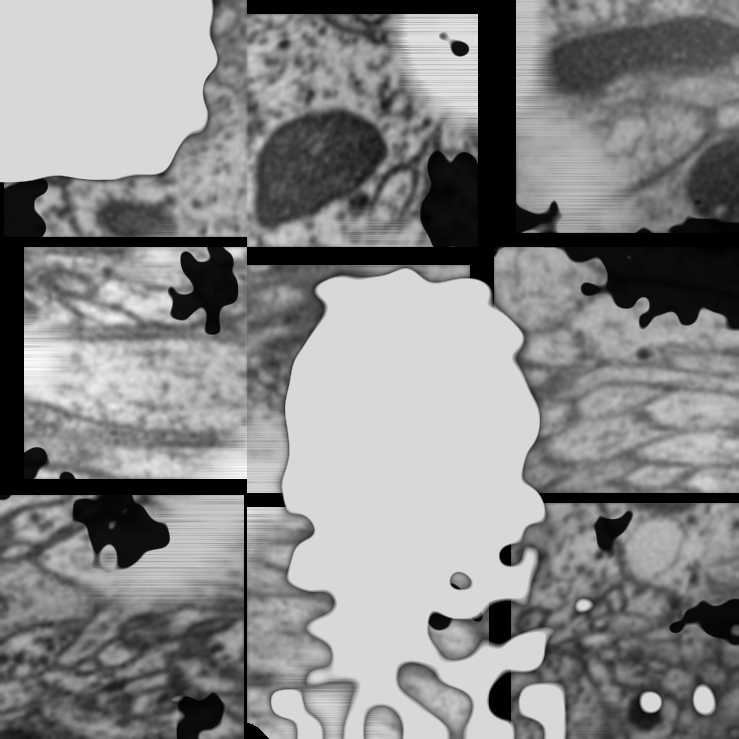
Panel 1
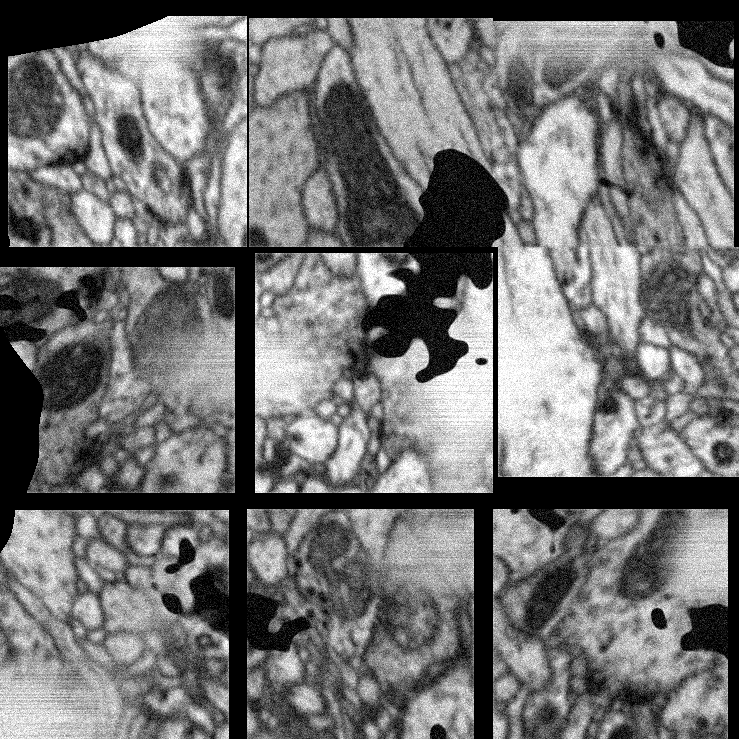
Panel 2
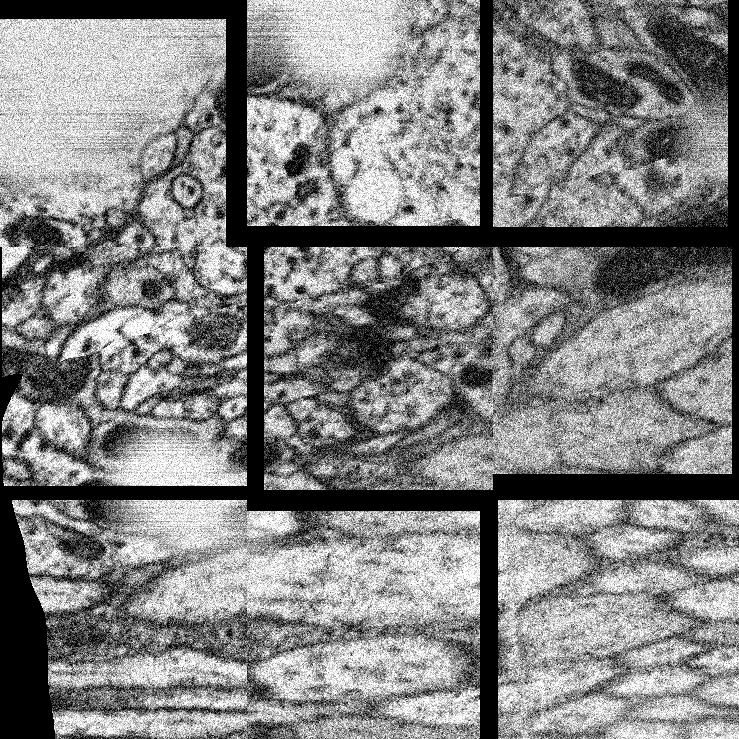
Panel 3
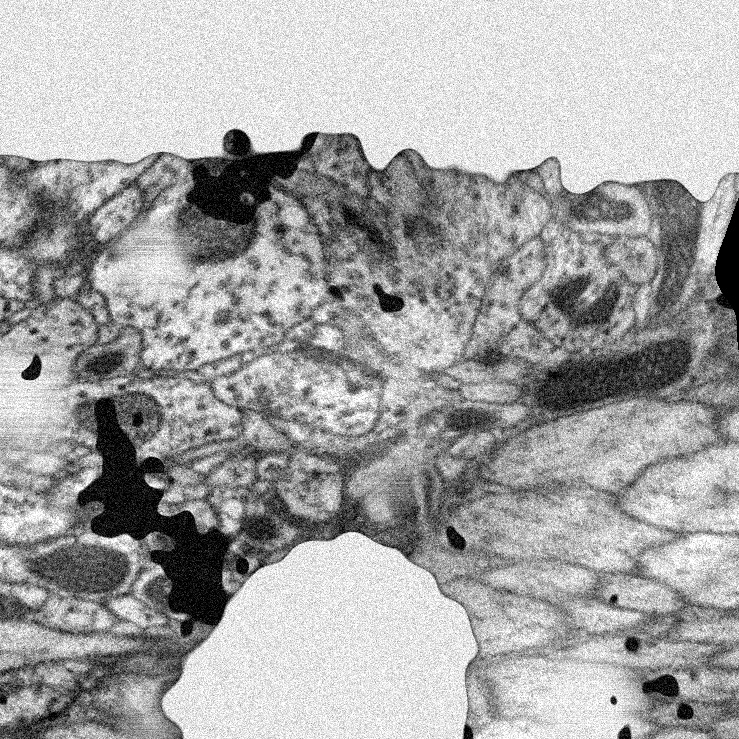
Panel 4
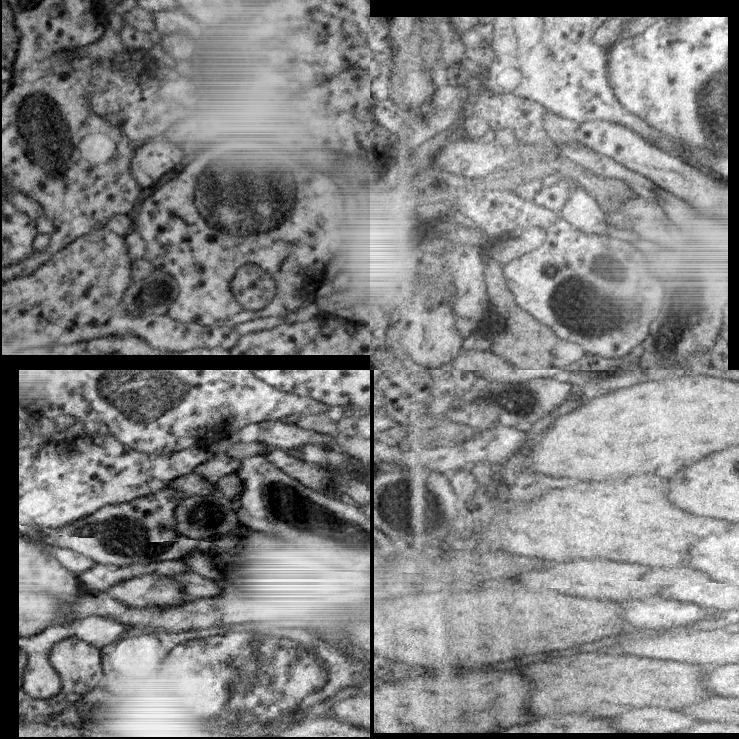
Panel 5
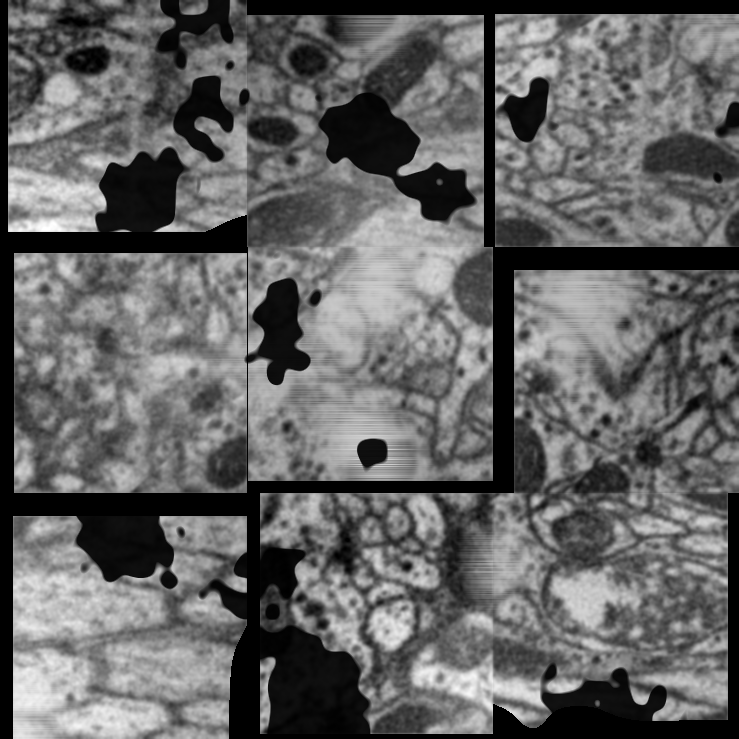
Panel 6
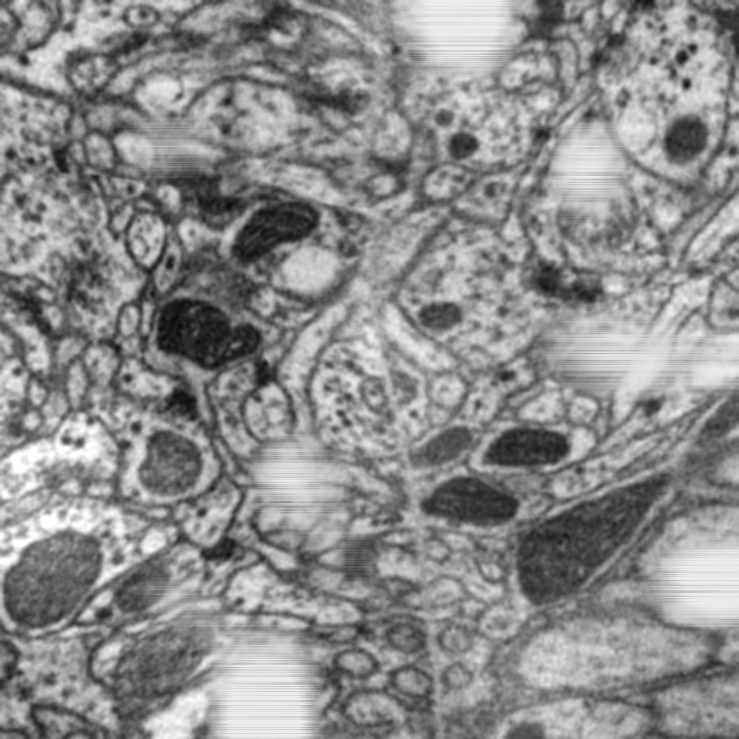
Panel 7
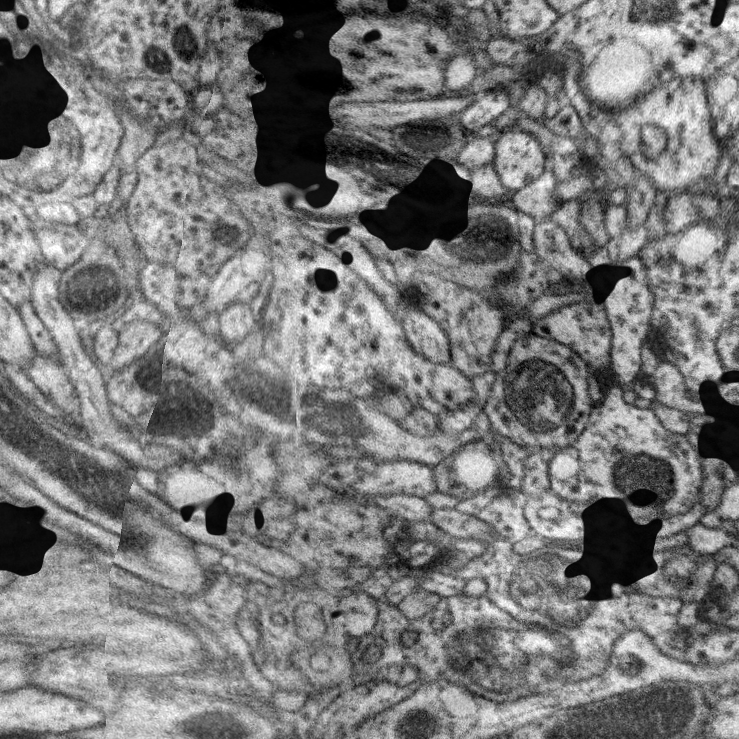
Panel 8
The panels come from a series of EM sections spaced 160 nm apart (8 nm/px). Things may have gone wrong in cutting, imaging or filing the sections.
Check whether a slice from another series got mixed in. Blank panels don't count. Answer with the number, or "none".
2

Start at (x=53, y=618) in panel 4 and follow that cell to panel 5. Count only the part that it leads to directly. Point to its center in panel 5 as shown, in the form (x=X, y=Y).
(x=144, y=593)

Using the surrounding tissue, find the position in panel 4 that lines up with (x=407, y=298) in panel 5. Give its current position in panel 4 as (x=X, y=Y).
(x=412, y=318)

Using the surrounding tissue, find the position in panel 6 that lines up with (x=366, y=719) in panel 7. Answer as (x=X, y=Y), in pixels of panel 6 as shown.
(x=65, y=115)

